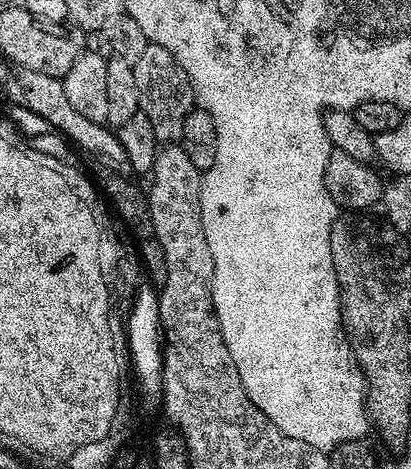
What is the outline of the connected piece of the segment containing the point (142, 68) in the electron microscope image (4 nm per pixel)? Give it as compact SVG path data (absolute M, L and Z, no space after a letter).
M148 43L144 52L134 61L135 81L139 95L139 111L153 122L153 134L157 134L160 142L179 142L183 139L185 118L196 107L195 91L191 89L185 70L165 50L165 46Z

